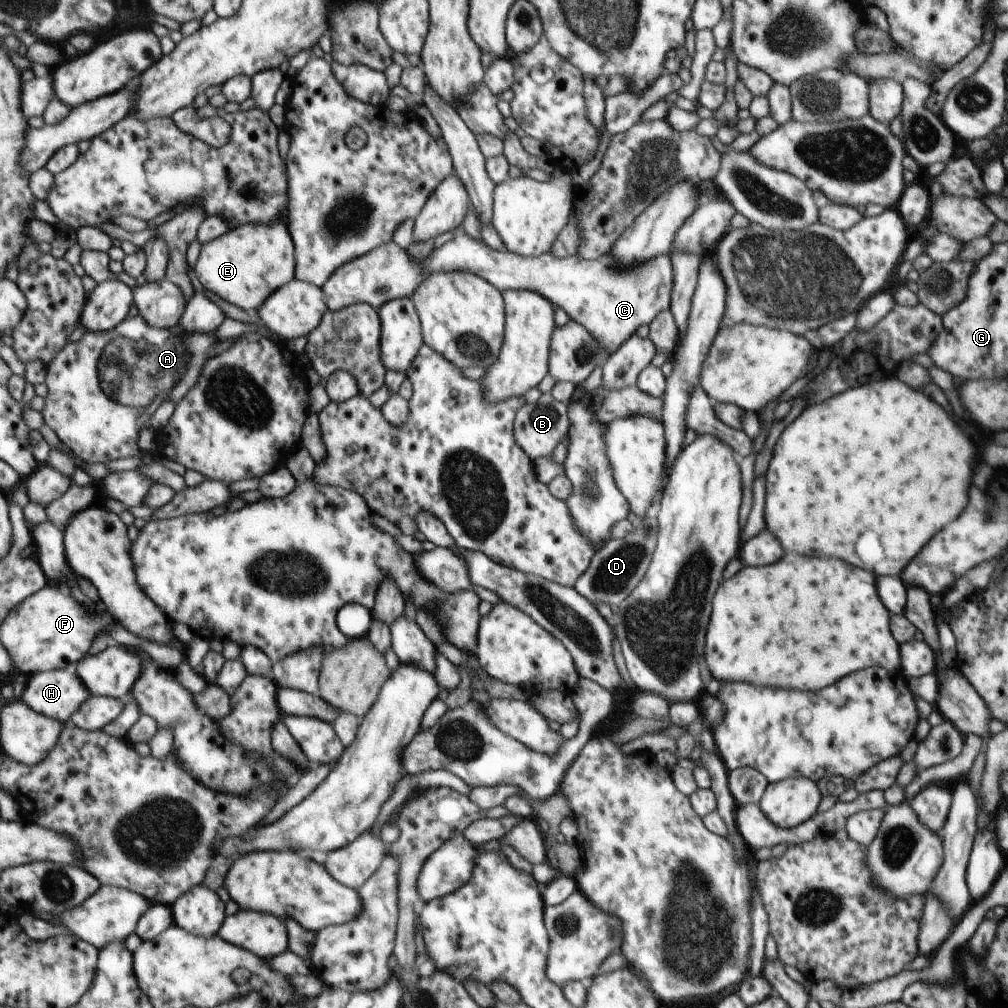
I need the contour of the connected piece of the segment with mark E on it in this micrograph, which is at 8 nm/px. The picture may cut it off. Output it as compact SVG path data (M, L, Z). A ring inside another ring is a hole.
M280 219L273 223L239 225L217 240L210 241L203 246L193 272L208 291L246 312L257 313L279 289L290 285L297 278L297 265L297 246L290 233L288 221Z

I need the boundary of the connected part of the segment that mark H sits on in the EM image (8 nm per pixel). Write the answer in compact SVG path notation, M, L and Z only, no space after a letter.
M78 664L64 669L45 671L31 677L23 701L48 717L70 724L74 714L93 696L79 674Z

